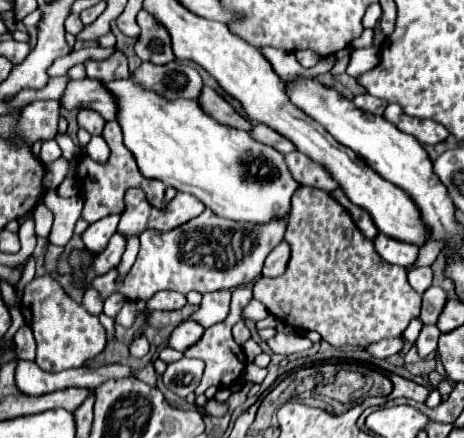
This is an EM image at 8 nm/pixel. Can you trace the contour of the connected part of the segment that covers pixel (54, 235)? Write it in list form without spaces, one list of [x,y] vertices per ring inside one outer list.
[[[48,191],[48,197],[44,197],[44,205],[52,209],[54,213],[54,222],[48,237],[50,243],[64,247],[74,235],[74,227],[80,219],[84,201],[80,197],[64,199],[58,197],[56,191]]]

